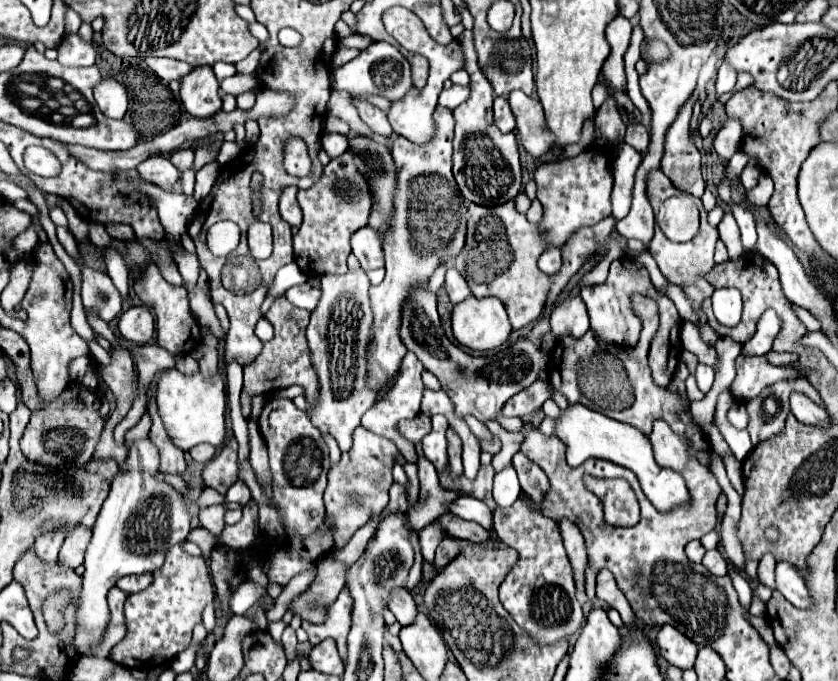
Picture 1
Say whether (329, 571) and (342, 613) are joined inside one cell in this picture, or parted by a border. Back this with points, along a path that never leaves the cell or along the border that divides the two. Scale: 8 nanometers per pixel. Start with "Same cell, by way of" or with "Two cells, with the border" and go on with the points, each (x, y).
Two cells, with the border (303, 619), (309, 620), (314, 624), (322, 623), (324, 621), (327, 609), (329, 609), (329, 605), (333, 604), (338, 599), (340, 592), (346, 587)

